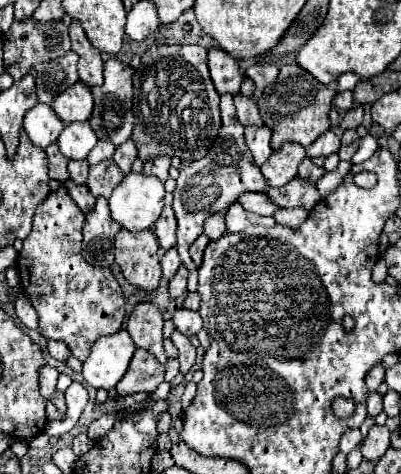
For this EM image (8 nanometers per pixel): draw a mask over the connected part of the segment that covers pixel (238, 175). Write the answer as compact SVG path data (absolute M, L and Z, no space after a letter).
M221 95L221 119L223 119L223 125L219 131L219 139L213 143L211 151L203 159L181 163L177 187L173 191L173 211L179 223L177 249L179 249L181 263L189 271L189 281L187 281L189 291L197 291L197 267L195 263L191 263L189 247L203 233L203 223L211 215L221 213L229 205L237 203L239 195L249 193L249 191L265 193L269 189L267 179L263 179L263 173L251 159L251 151L245 143L245 127L239 123L239 119L235 119L233 95Z

